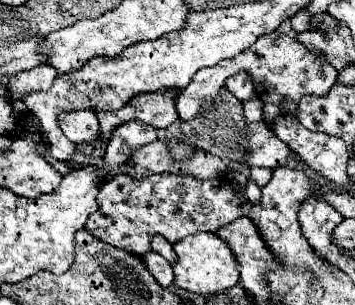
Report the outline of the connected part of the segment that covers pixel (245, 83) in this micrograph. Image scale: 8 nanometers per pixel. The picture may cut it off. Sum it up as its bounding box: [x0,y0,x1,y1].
[226,72,256,102]

